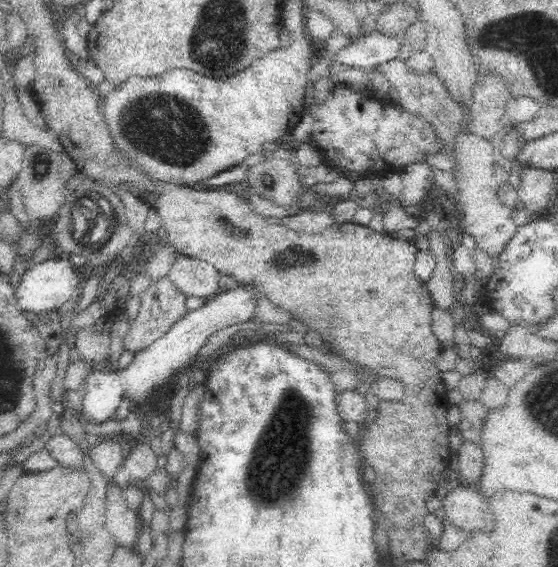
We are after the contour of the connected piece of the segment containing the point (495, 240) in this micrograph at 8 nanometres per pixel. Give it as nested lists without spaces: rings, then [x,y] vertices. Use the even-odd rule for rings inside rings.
[[[458,133],[455,136],[455,153],[450,156],[456,162],[455,182],[459,188],[463,214],[463,230],[477,242],[477,246],[487,252],[496,267],[498,254],[504,250],[504,244],[514,236],[517,224],[511,218],[512,208],[502,204],[496,192],[510,178],[510,171],[516,164],[508,161],[500,153],[500,146],[470,133]]]

